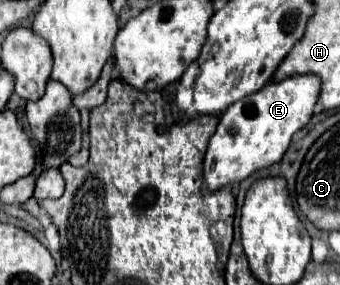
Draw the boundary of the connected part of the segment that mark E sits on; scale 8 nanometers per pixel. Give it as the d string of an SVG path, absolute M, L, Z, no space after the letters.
M295 75L279 83L269 81L255 95L247 95L247 99L241 99L227 107L217 123L217 131L209 141L203 161L203 177L207 189L217 191L225 185L235 185L255 171L267 169L273 163L281 161L293 133L309 123L313 107L317 103L319 87L321 83L317 75Z

